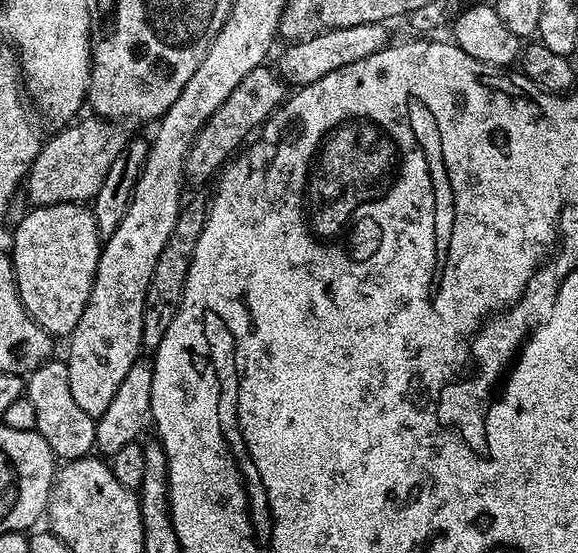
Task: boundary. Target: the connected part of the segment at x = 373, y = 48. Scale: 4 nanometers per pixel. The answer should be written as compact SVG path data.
M370 22L353 24L349 28L322 30L311 38L290 43L279 58L277 73L284 83L291 85L292 82L292 87L308 86L321 80L321 76L329 76L329 72L337 72L337 68L345 68L345 64L357 64L357 60L365 60L365 56L384 50L389 45L387 29L382 22Z

